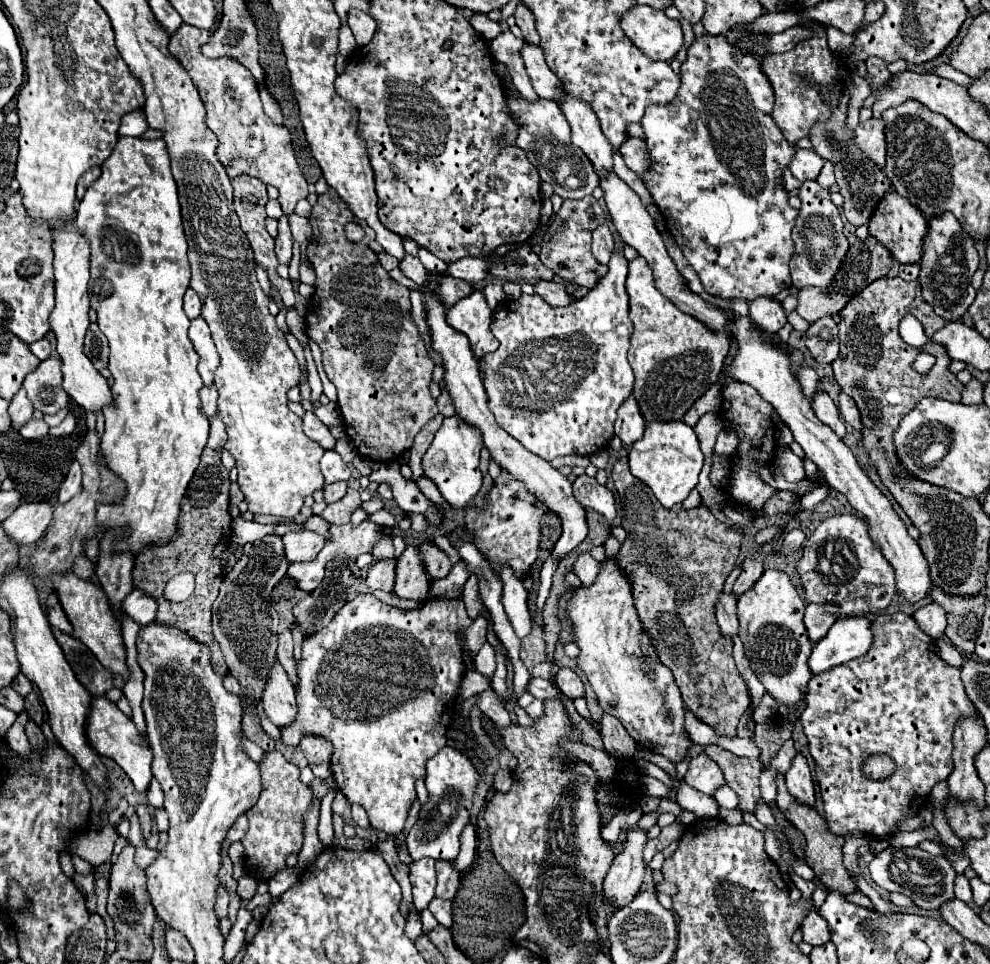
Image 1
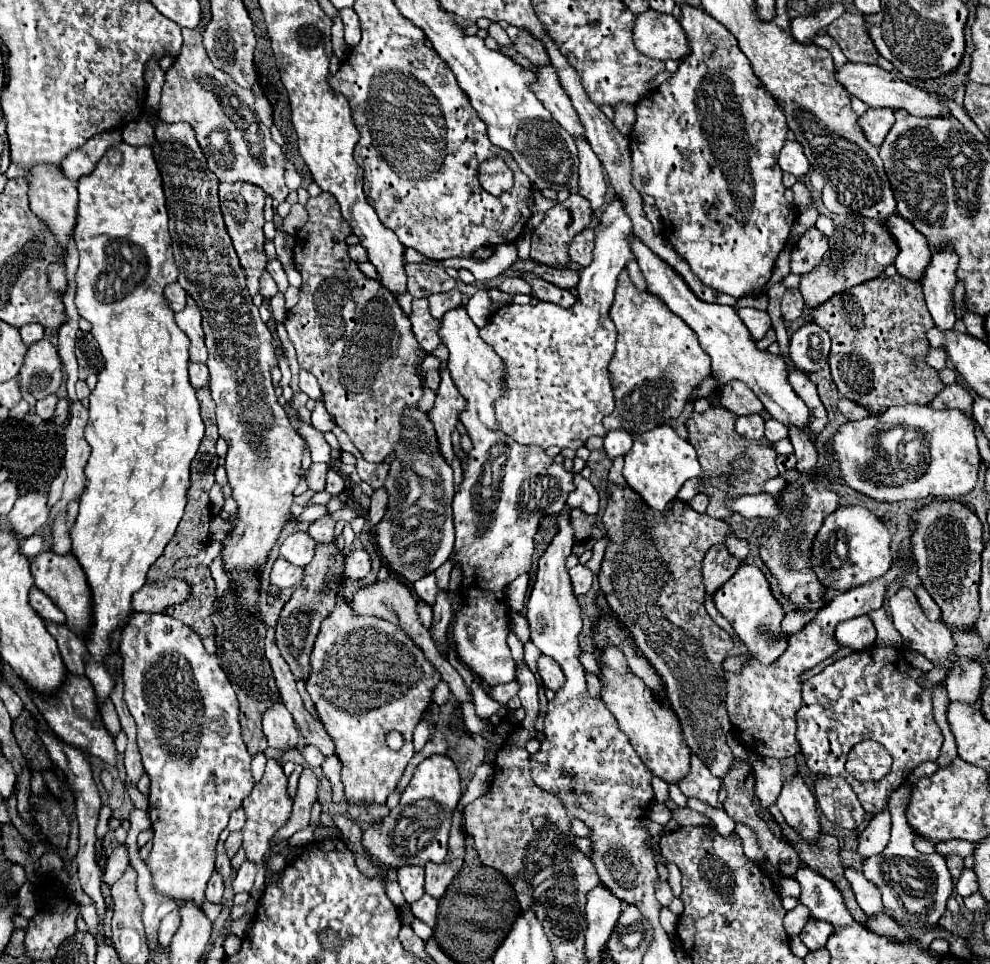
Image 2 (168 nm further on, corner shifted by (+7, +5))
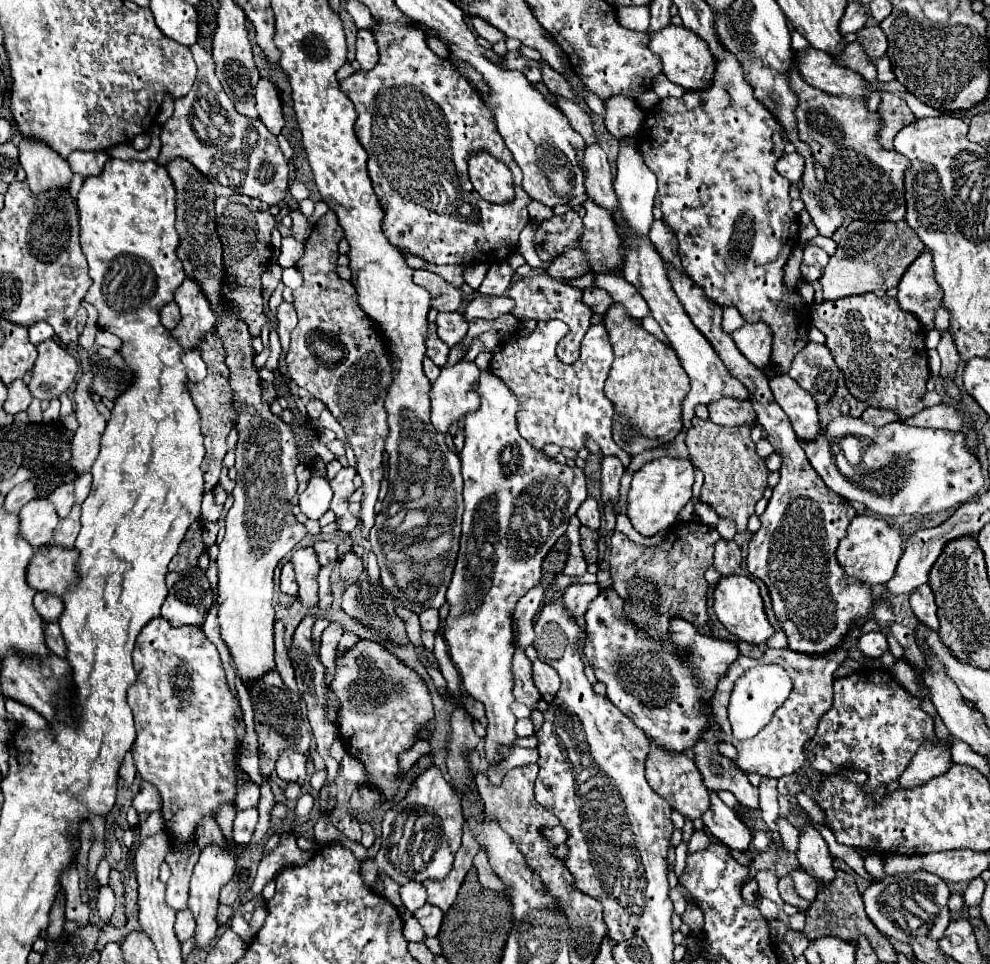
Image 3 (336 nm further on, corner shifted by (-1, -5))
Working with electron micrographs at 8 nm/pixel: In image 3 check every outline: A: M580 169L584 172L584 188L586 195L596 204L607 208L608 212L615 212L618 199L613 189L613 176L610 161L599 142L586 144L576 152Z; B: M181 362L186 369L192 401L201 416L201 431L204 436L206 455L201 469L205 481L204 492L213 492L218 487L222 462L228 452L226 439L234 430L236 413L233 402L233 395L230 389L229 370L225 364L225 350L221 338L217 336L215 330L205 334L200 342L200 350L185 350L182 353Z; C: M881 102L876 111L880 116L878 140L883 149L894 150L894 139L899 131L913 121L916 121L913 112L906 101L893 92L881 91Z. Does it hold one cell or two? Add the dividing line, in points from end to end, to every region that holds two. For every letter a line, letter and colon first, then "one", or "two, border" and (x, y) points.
A: one
B: two, border (200, 350), (200, 357), (207, 372), (202, 380), (190, 382)
C: one

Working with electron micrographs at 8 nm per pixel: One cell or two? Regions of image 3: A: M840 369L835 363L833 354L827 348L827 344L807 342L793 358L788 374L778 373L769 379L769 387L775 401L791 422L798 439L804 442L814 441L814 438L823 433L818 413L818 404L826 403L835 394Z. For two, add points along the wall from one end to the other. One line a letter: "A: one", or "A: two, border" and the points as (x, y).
A: two, border (787, 374), (798, 382), (817, 404)

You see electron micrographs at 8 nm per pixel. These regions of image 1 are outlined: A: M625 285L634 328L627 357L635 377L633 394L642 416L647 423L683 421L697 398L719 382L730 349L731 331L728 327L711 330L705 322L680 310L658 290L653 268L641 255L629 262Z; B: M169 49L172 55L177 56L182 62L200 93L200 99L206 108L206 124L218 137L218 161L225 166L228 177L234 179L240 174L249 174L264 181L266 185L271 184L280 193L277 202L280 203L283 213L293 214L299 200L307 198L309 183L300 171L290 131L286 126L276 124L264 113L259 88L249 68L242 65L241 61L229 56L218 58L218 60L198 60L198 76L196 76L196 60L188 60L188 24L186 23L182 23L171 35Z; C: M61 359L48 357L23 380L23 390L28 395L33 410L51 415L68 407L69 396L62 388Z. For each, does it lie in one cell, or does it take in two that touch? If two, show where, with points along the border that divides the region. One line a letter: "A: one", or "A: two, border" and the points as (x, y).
A: one
B: one
C: one

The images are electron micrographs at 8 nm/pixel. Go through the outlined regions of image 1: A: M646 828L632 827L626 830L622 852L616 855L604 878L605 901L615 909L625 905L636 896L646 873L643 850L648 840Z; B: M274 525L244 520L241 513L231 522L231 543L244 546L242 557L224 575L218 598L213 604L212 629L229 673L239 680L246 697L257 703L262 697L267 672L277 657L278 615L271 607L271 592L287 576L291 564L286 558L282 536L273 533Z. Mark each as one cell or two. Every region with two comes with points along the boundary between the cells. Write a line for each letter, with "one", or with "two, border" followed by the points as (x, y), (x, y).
A: one
B: two, border (272, 533), (267, 533), (260, 539), (248, 542), (244, 546)

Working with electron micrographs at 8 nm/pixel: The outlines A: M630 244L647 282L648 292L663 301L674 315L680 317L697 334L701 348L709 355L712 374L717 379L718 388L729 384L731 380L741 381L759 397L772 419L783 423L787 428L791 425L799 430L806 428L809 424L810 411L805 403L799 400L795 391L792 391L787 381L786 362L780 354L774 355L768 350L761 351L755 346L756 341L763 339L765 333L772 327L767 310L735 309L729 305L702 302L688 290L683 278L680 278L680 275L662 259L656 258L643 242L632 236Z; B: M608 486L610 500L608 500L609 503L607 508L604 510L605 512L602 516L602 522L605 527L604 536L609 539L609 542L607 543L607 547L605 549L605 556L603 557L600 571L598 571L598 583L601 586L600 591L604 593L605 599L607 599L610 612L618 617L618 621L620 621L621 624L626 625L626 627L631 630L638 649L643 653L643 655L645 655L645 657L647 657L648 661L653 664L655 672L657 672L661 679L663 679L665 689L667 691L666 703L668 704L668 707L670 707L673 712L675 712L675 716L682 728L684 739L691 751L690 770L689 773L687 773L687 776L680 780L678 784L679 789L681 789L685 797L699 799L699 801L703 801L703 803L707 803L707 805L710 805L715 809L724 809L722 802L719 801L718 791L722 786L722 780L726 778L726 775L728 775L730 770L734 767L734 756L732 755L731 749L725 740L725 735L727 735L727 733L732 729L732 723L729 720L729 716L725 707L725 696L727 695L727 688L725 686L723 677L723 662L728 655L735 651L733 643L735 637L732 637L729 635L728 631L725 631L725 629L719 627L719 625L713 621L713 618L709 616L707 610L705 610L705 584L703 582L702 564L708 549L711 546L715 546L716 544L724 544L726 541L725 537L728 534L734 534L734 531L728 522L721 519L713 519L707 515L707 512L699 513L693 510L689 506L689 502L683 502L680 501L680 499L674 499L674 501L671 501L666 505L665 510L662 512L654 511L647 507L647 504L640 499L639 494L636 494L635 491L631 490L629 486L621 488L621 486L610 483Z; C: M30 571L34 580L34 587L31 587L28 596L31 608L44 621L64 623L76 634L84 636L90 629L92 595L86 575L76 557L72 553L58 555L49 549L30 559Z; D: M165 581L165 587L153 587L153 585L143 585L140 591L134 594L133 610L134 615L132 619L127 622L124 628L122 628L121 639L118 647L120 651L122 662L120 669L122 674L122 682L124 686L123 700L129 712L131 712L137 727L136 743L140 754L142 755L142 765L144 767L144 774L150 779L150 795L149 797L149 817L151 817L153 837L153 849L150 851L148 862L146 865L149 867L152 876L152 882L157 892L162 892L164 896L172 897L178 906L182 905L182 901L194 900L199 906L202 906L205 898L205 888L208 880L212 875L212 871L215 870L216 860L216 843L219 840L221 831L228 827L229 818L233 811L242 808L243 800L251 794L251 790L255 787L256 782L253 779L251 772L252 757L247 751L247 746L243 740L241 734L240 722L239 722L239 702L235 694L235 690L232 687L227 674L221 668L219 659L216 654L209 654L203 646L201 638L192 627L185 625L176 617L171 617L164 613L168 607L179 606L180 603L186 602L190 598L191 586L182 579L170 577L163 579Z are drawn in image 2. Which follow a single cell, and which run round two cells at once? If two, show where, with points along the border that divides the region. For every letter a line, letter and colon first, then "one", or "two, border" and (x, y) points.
A: two, border (736, 309), (736, 314), (746, 328), (747, 334), (755, 341)
B: two, border (691, 754), (694, 754), (716, 778), (721, 780)
C: two, border (34, 587), (36, 586), (62, 612), (66, 623)
D: two, border (134, 612), (149, 612), (163, 612)

